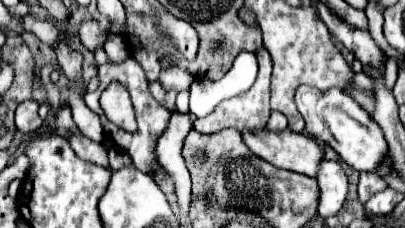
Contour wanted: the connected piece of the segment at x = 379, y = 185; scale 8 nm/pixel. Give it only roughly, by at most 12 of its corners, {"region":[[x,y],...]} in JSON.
{"region":[[361,173],[359,201],[365,203],[387,183],[375,173]]}

